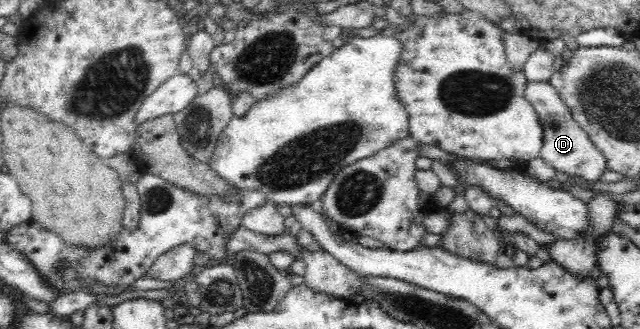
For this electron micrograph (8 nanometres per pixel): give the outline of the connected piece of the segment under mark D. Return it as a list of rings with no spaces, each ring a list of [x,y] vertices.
[[[525,81],[523,96],[533,107],[537,121],[541,125],[541,131],[543,131],[540,158],[544,159],[547,165],[569,174],[570,177],[581,176],[589,181],[599,181],[599,176],[607,171],[605,157],[591,143],[589,136],[579,127],[579,124],[574,122],[569,107],[559,96],[559,91],[549,81]]]

